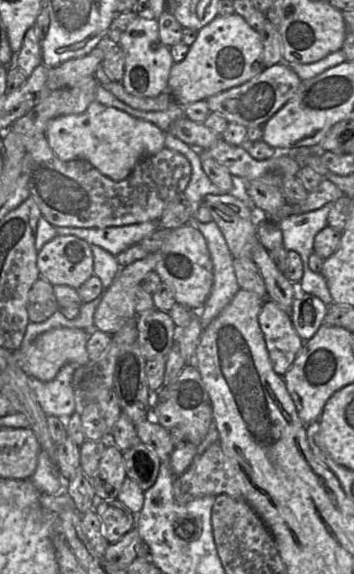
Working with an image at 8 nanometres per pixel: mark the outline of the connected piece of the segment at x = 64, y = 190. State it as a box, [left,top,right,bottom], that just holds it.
[22,133,191,228]

